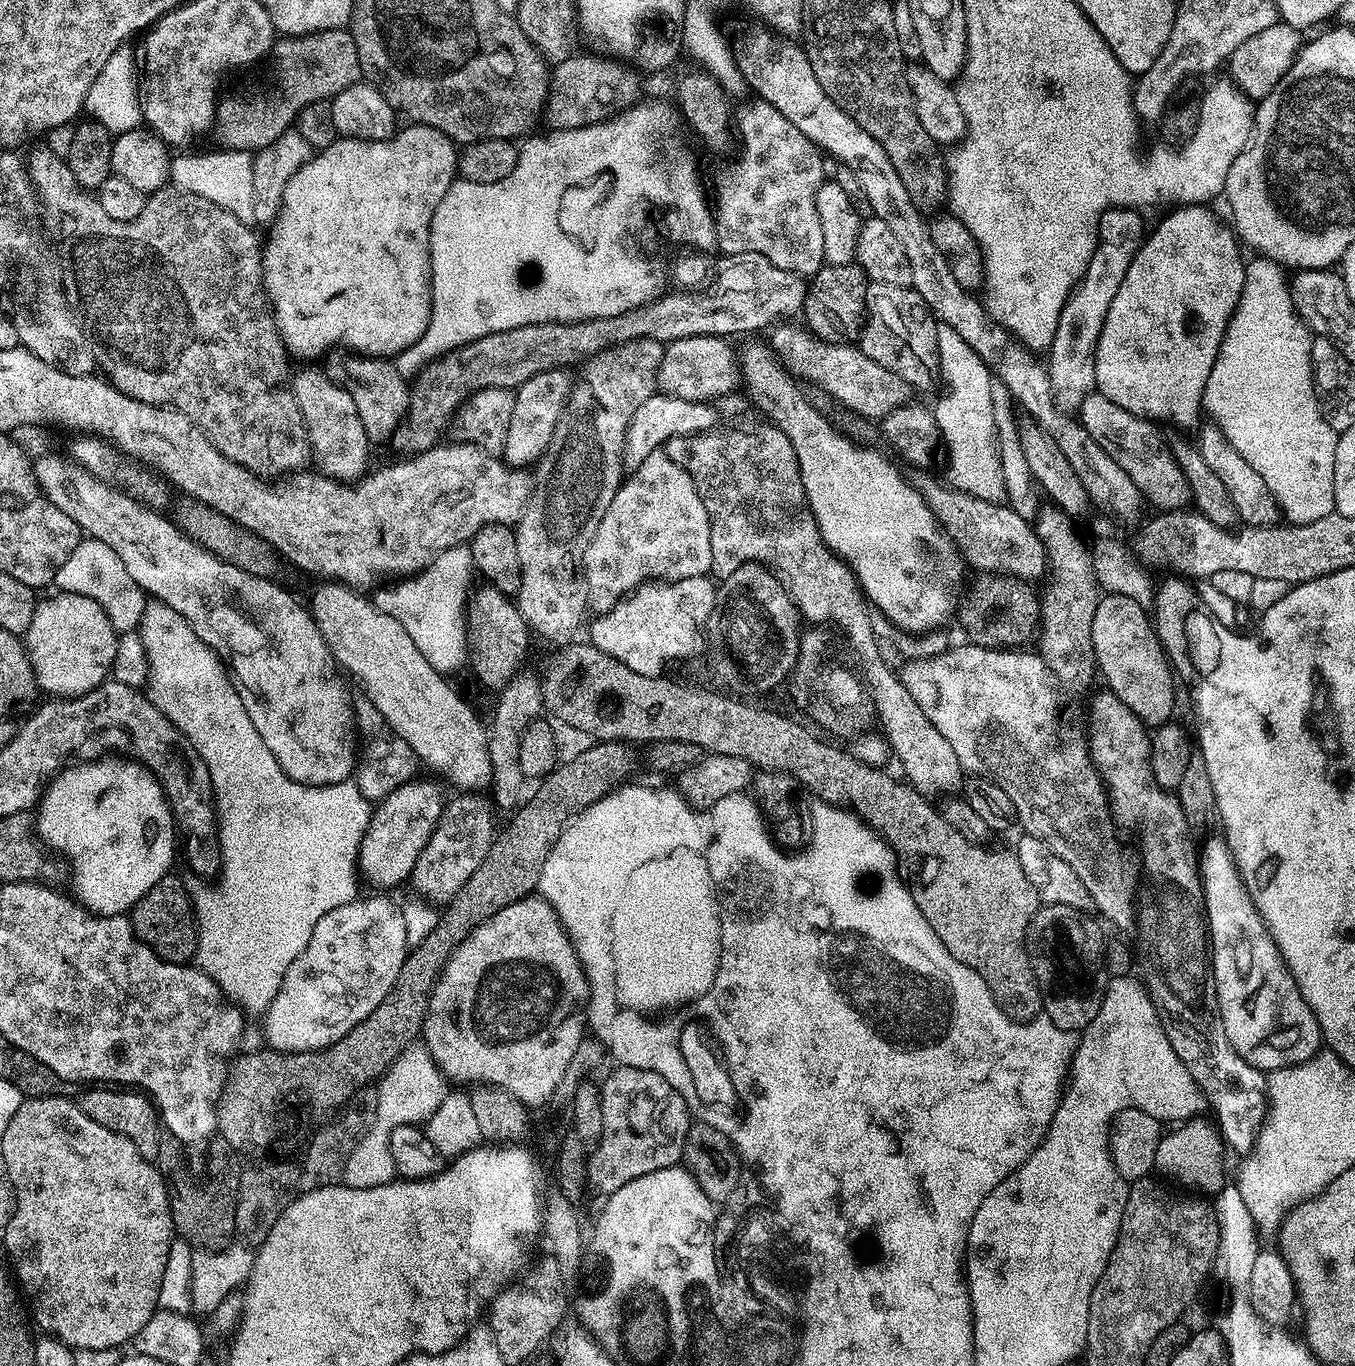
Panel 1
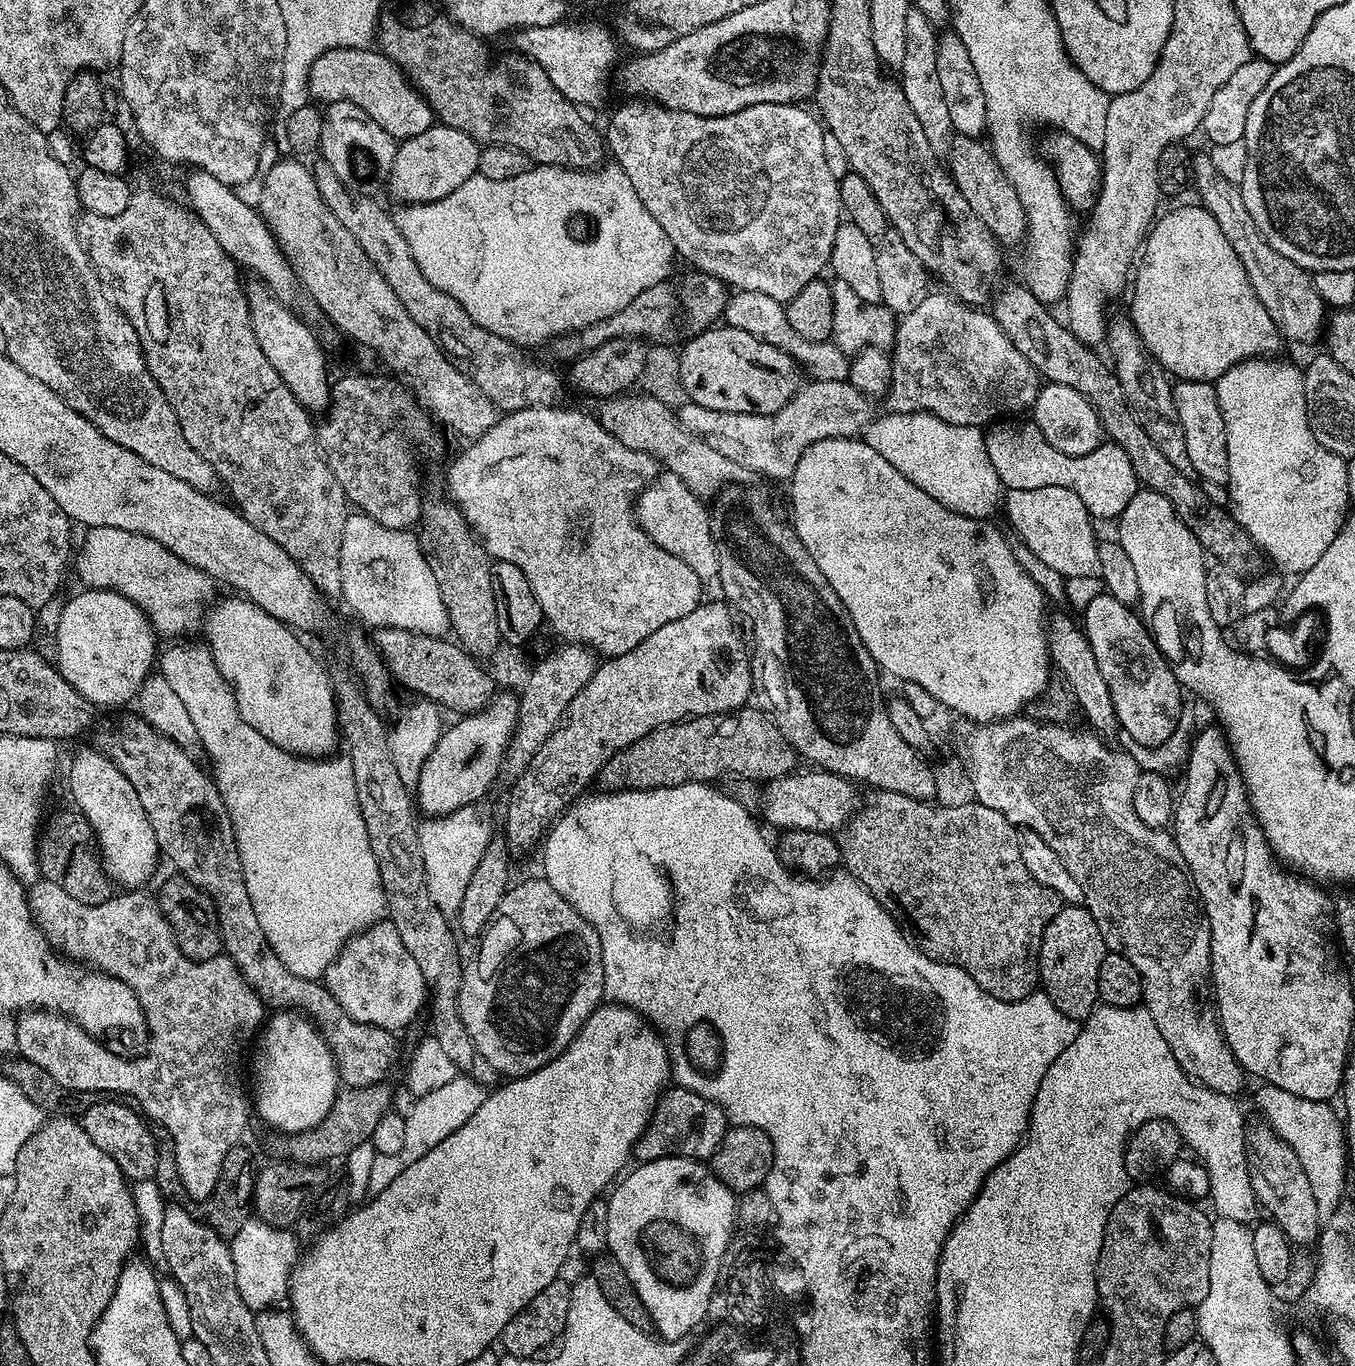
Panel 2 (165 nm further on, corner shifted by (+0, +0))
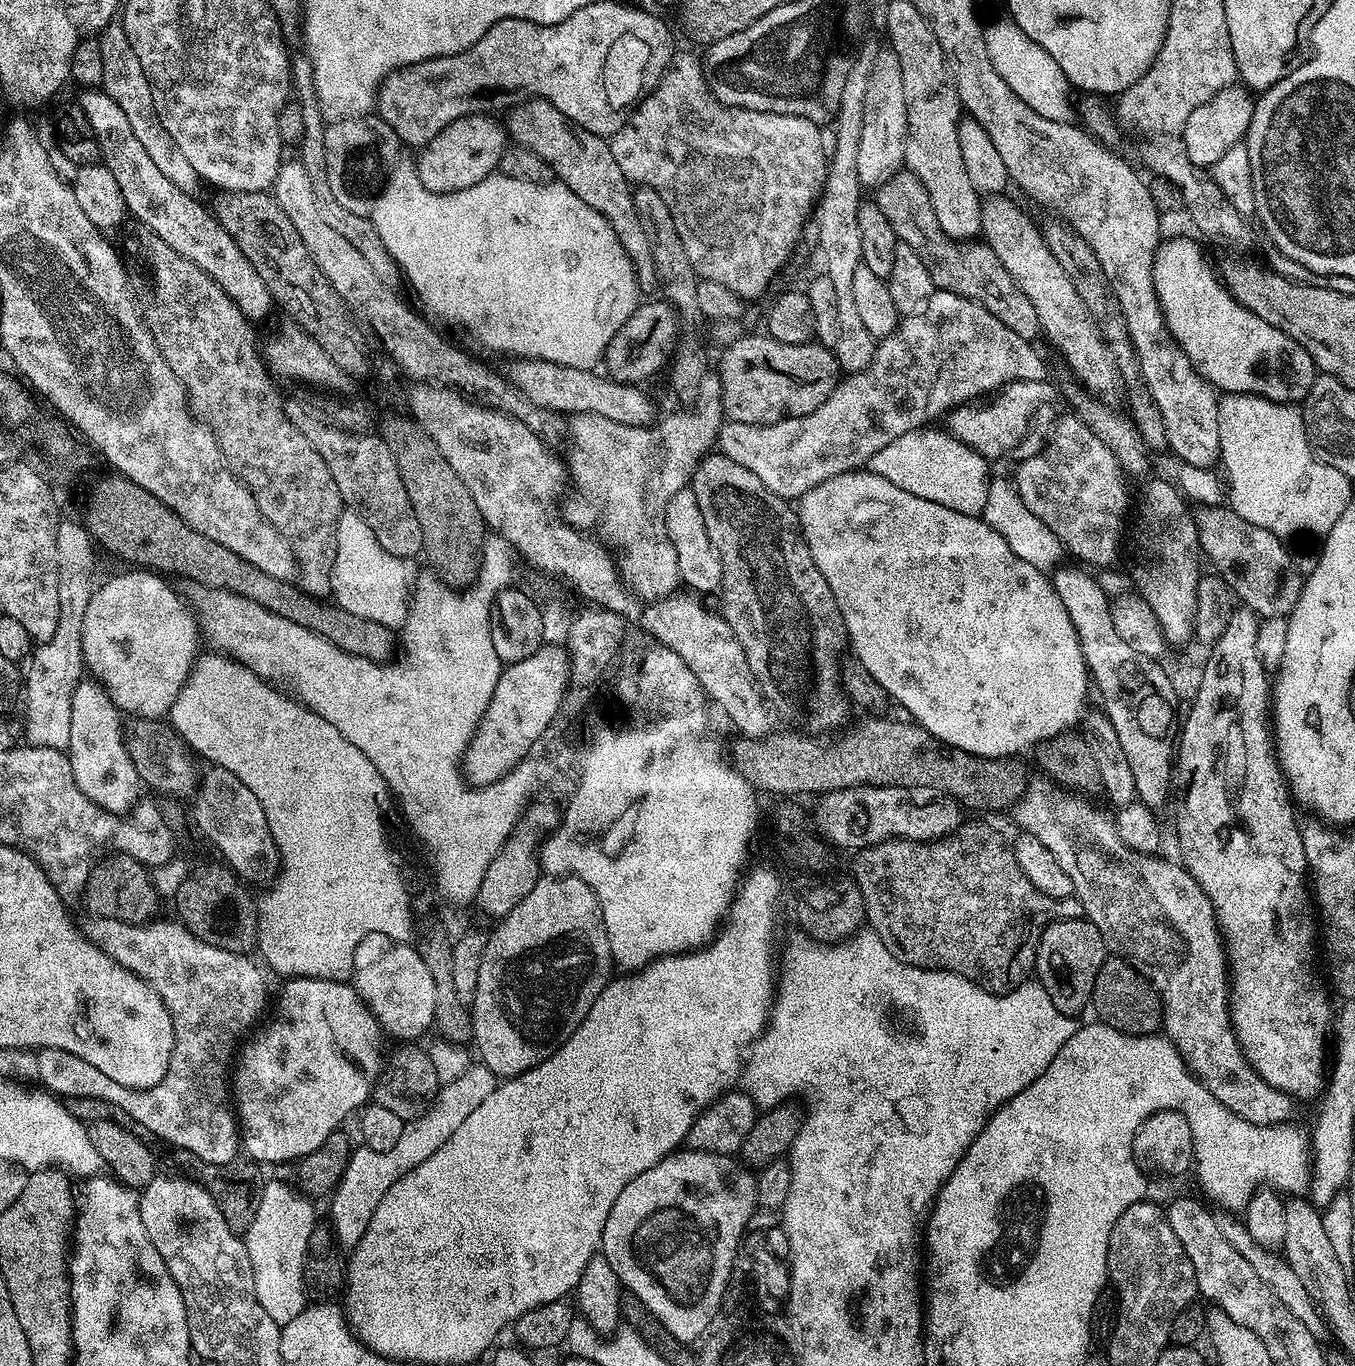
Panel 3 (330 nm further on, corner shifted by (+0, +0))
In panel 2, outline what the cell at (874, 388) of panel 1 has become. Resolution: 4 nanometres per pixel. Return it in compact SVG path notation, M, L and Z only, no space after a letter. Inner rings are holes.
M736 290L727 297L722 320L729 328L746 330L746 334L754 334L754 338L762 342L770 342L770 346L778 346L778 350L790 354L790 358L795 360L813 380L847 380L850 360L846 353L829 341L810 342L810 338L802 338L802 334L794 334L794 328L790 326L784 310L785 305L781 301L770 298L770 294Z

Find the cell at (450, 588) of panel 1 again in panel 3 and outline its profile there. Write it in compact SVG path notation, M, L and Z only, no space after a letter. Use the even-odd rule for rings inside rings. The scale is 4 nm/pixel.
M351 510L341 511L336 520L336 535L334 537L334 551L332 554L332 583L330 585L331 595L335 603L345 608L351 614L359 618L366 618L372 622L380 623L384 629L396 630L403 625L408 613L408 601L410 589L416 583L418 575L417 561L407 556L395 556L386 550L378 542L378 538L362 522L358 513Z

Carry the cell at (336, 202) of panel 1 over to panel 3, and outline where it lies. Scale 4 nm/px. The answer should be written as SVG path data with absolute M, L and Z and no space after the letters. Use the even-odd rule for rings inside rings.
M492 114L463 116L446 126L430 143L419 149L415 157L416 173L426 190L446 194L466 190L482 178L493 175L500 167L500 159L509 147L510 137L505 125Z

